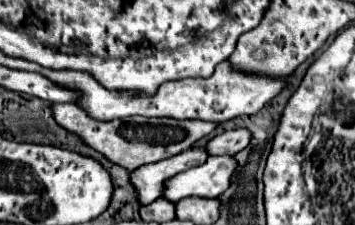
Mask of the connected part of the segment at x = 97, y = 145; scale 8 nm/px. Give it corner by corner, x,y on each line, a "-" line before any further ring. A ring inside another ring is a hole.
74,103
54,105
54,119
58,119
58,123
68,131
74,131
76,135
80,135
86,141
86,145
94,147
106,159
126,167
128,171
136,171
142,165
150,165
150,163
174,157
184,149
192,147
202,137
210,135
218,127
218,123
210,123
202,119
172,119
172,117
168,119
168,117
142,117
142,115
100,121
90,117
82,107

